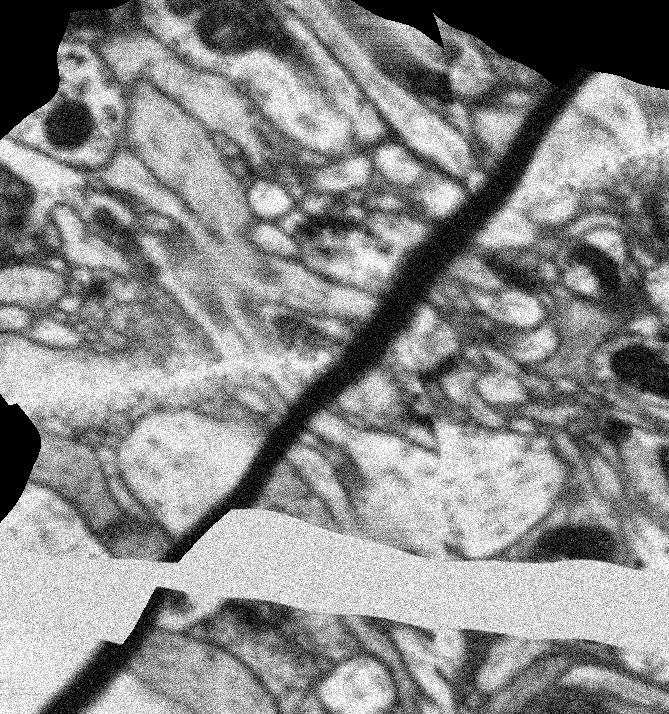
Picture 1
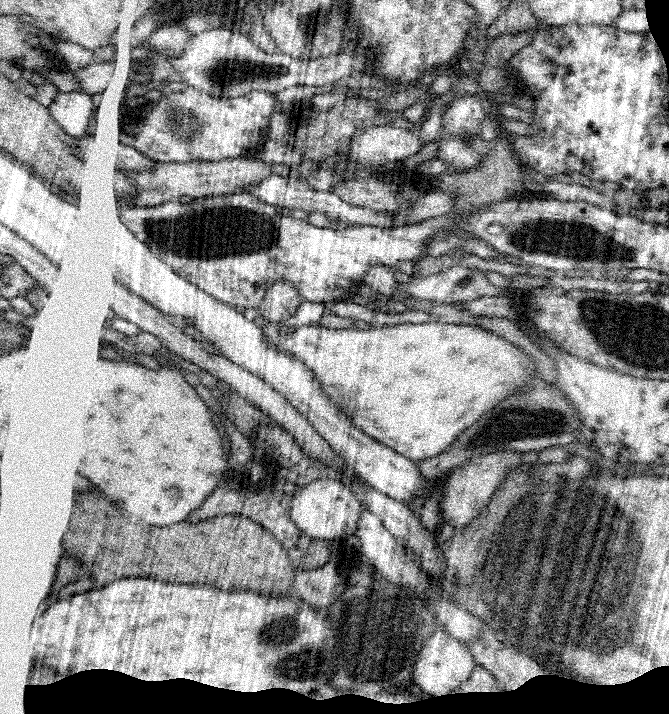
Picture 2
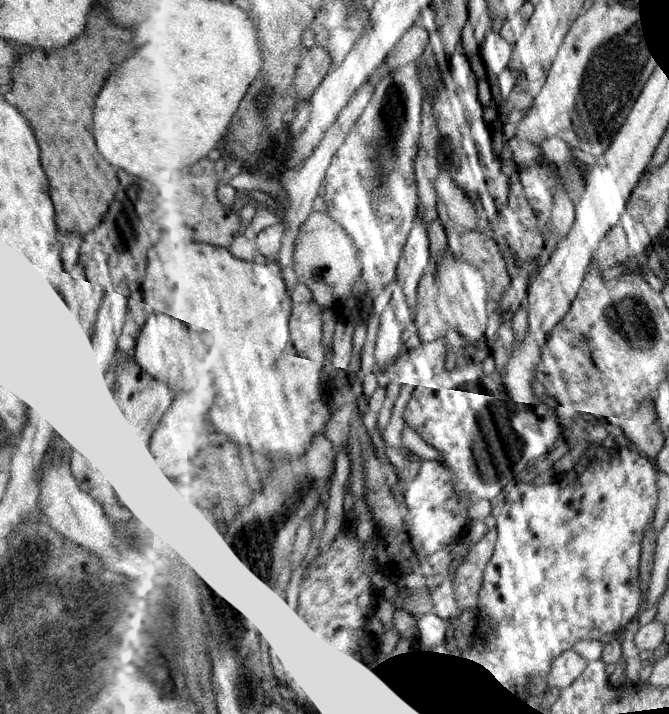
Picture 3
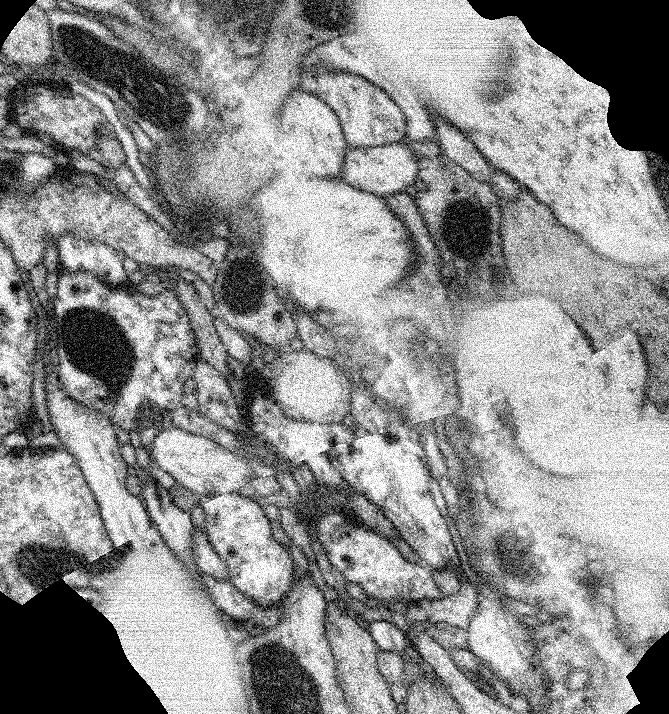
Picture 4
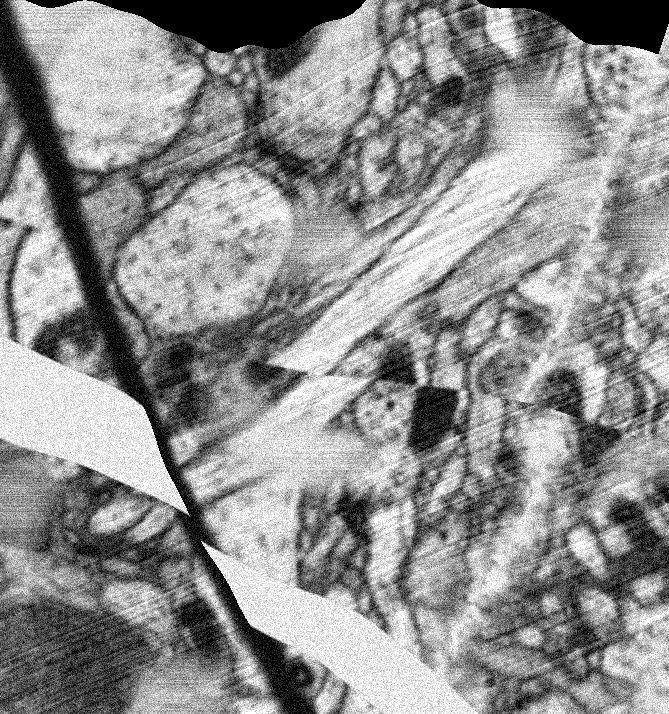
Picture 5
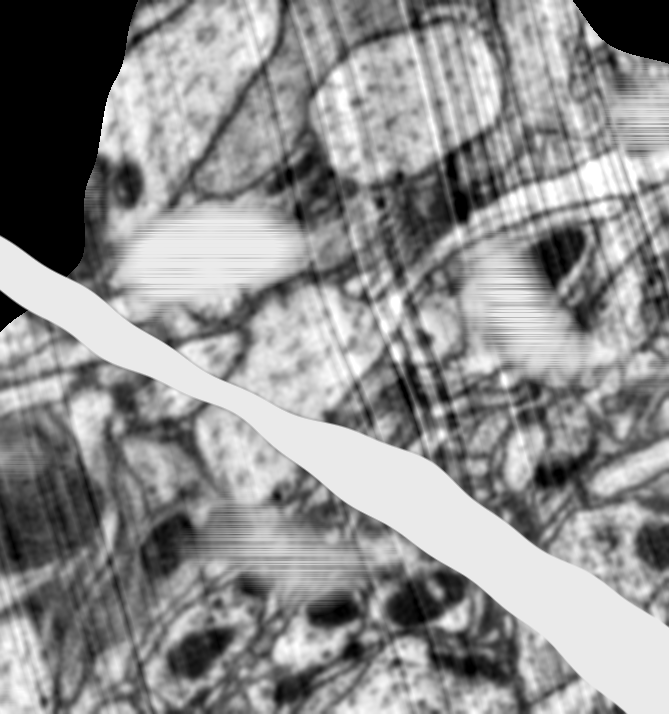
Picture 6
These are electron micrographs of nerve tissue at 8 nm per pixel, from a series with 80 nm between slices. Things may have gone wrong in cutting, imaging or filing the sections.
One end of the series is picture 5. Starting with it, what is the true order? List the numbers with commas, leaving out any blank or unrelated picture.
5, 2, 1, 6, 3, 4

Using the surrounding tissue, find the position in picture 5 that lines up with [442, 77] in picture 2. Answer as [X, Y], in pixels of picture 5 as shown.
[560, 615]

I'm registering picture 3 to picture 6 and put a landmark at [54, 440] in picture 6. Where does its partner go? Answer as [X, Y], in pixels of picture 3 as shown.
[59, 558]

